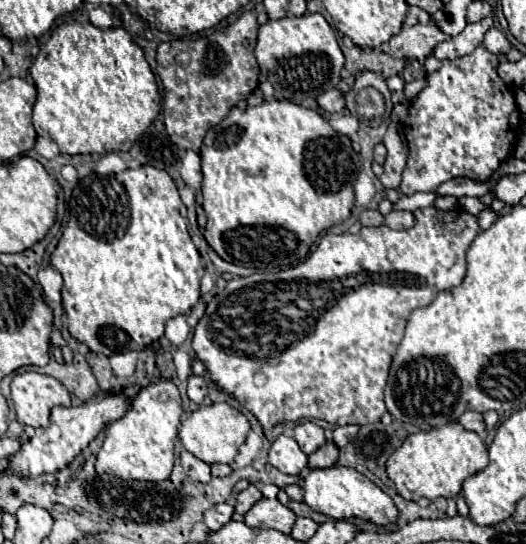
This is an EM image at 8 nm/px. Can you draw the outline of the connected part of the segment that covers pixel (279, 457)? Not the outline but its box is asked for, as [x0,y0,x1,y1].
[268,435,308,475]

